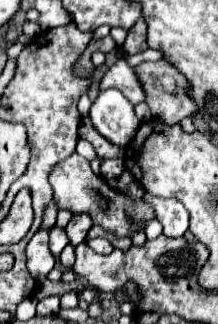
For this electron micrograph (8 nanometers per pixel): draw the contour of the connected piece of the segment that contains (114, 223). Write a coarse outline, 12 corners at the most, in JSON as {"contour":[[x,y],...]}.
{"contour":[[71,154],[49,178],[61,210],[87,212],[117,236],[131,236],[131,212],[139,228],[155,218],[139,200],[91,172]]}

